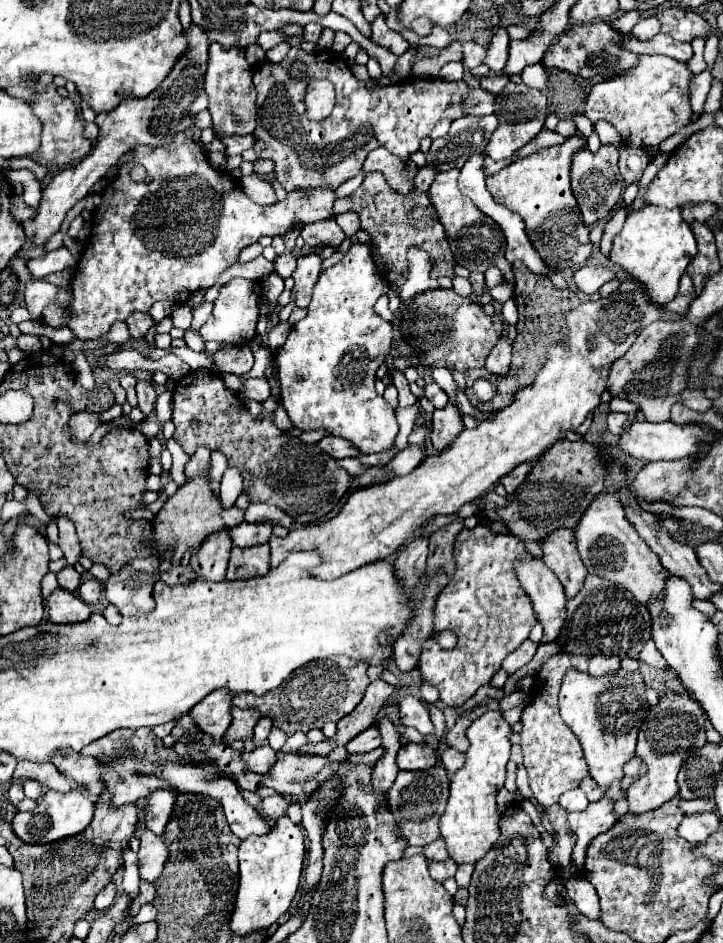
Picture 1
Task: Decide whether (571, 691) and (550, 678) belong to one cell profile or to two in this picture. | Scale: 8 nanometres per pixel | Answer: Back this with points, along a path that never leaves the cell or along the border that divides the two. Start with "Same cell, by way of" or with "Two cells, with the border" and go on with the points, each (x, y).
Two cells, with the border (589, 769), (580, 741), (560, 716), (560, 688), (562, 687), (565, 673), (569, 669), (588, 673), (596, 678), (615, 676), (619, 669), (621, 669)

